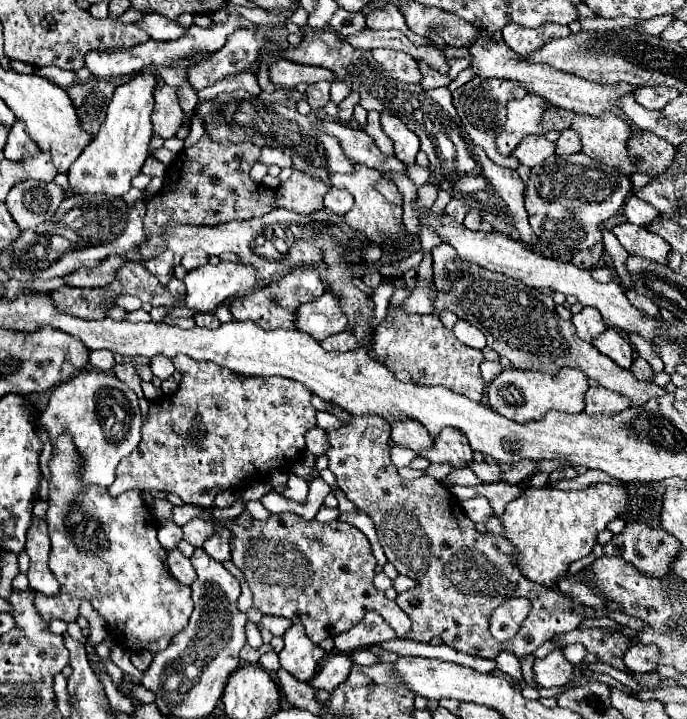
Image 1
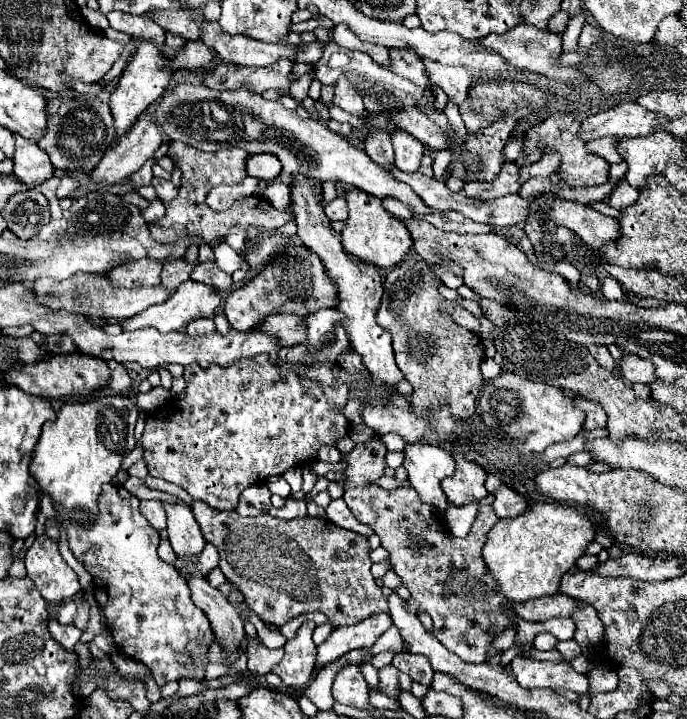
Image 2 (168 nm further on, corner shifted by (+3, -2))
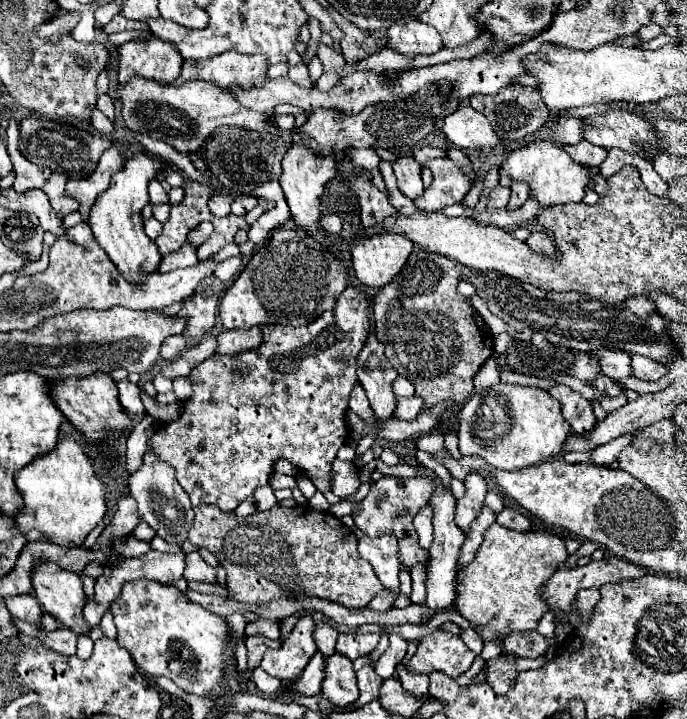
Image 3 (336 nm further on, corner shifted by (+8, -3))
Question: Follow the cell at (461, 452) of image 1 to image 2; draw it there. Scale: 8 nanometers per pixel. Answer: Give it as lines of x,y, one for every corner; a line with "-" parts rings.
453,451
453,461
455,461
455,473
441,481
447,499
453,501
455,505
465,505
487,497
489,493
483,487
487,473
459,451

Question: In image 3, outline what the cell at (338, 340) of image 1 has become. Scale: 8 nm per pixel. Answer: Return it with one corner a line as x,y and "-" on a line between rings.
360,384
352,390
352,394
350,394
350,402
348,402
348,408
350,408
352,412
358,412
358,410
362,410
362,408
370,408
368,398
366,398
366,392
364,392
364,388
362,388

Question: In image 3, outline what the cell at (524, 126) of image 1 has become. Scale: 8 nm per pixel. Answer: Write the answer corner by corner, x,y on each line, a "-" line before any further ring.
434,158
424,164
434,176
430,188
424,190
420,198
414,200
414,206
424,212
438,212
446,206
460,204
470,190
470,180
456,168
450,158

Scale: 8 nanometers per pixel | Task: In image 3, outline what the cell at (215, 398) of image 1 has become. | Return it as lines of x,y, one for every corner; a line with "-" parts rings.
348,286
342,296
338,298
336,302
336,308
332,308
332,312
324,312
324,316
316,318
312,324
304,326
304,328
292,328
292,326
262,326
262,332
264,332
264,338
262,338
262,344
260,348
254,348
254,350
248,350
240,356
212,356
208,358
206,362
202,362
200,366
196,366
190,374
190,380
192,380
192,388
194,388
194,394
190,400
186,400
186,406
184,406
184,412
180,414
180,418
176,422
170,422
170,424
160,424
158,430
154,432
154,436
150,438
148,446
160,454
160,460
172,464
172,468
176,470
176,478
180,482
180,486
188,492
190,500
194,506
198,504
214,504
218,506
222,512
234,512
238,508
240,502
244,502
248,496
254,494
256,488
260,486
266,486
268,484
268,476
272,474
272,468
274,468
274,462
278,458
286,458
290,464
294,464
298,470
306,472
310,476
312,482
316,482
316,488
318,492
328,492
332,490
332,462
336,458
336,452
340,450
340,446
346,442
346,436
348,436
348,428
346,428
346,410
348,410
348,398
350,398
350,392
352,388
358,384
358,376
356,376
356,368
358,368
358,352
364,348
364,342
368,338
368,332
372,328
370,324
370,316
368,316
368,310
370,310
370,304
372,304
372,296
366,294
364,290
358,290
354,286

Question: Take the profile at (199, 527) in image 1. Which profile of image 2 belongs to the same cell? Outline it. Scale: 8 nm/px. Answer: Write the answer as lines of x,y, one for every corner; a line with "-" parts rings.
195,501
191,505
191,511
201,527
205,541
213,543
219,549
219,569
241,589
245,601
259,615
261,621
279,627
301,613
321,611
333,627
343,627
361,623
373,613
389,611
387,597
375,585
375,579
371,575
373,561
369,557
371,549
367,537
341,529
327,519
299,517
285,521
265,513
257,517
241,517
237,511
217,511
201,501

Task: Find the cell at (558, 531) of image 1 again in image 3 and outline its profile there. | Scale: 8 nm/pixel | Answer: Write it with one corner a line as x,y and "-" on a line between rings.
494,522
484,534
484,542
476,552
476,558
458,574
454,606
458,608
460,616
464,616
476,628
484,642
498,640
502,644
510,634
536,630
538,620
546,612
544,604
540,604
540,584
544,584
550,572
556,570
556,564
566,562
566,558
566,544
560,536
550,532
508,532
508,528
500,528
500,524

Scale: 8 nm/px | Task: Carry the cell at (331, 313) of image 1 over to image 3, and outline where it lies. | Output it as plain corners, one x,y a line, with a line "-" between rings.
262,328
248,330
226,330
216,338
216,354
218,356
238,356
246,350
258,348
262,340

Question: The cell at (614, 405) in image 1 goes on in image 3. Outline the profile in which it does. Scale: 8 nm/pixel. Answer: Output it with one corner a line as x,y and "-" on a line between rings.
554,384
548,388
548,394
562,404
562,416
572,426
576,434
588,434
596,426
592,404
572,388
564,384

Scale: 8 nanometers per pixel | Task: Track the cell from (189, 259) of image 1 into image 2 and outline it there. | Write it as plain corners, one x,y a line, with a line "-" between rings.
207,261
207,263
197,263
195,265
195,271
191,273
191,279
193,281
199,281
199,283
209,283
221,291
229,289
231,287
231,275
227,275
225,271
221,271
213,261

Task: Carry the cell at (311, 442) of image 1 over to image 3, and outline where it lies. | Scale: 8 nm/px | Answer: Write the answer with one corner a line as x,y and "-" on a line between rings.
334,460
332,462
332,476
334,476
334,482
332,482
332,492
336,496
340,496
342,500
350,498
352,494
358,492
358,486
362,484
360,482
360,472
358,468
354,466
354,462
344,462
344,460

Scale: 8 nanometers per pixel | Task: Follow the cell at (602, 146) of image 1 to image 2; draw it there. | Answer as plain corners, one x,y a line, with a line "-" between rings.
553,113
553,115
547,115
541,123
537,123
533,129
529,129
523,155
535,151
537,143
545,143
547,145
545,151
555,147
555,151
559,151
559,155
563,157
559,169
563,171
563,177
565,177
565,181
571,187
601,185
601,183
605,183
609,179
609,163
603,157
589,153
587,143
579,137
579,129
581,129
581,121
573,113

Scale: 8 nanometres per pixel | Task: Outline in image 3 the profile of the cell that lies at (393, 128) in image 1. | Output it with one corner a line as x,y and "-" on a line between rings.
410,156
410,158
398,158
398,162
394,164
394,174
398,178
398,188
404,196
408,198
418,198
424,192
424,184
422,184
422,166

